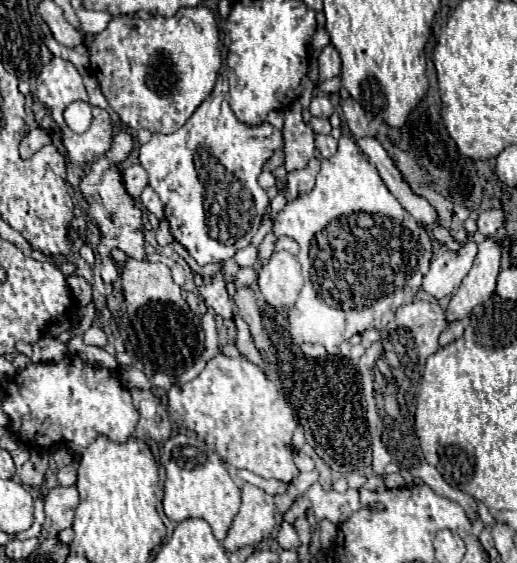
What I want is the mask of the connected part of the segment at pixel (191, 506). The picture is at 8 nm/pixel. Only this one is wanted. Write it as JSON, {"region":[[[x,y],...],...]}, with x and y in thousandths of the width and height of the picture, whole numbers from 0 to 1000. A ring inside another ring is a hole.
{"region":[[[348,767],[317,789],[313,821],[321,831],[313,888],[317,913],[337,927],[352,927],[360,920],[391,920],[406,931],[414,952],[433,959],[449,920],[464,902],[464,867],[449,856],[426,810],[410,799],[398,799],[395,782],[387,782],[375,767]]]}

